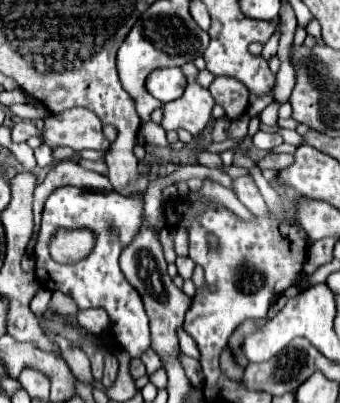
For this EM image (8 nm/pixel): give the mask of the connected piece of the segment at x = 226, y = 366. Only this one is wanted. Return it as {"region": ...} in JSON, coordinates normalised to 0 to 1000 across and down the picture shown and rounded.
{"region":[[[662,866],[662,871],[650,876],[650,921],[656,921],[656,931],[662,931],[668,940],[679,940],[679,945],[697,945],[697,940],[715,935],[715,916],[697,911],[697,901],[685,896],[674,866]]]}

